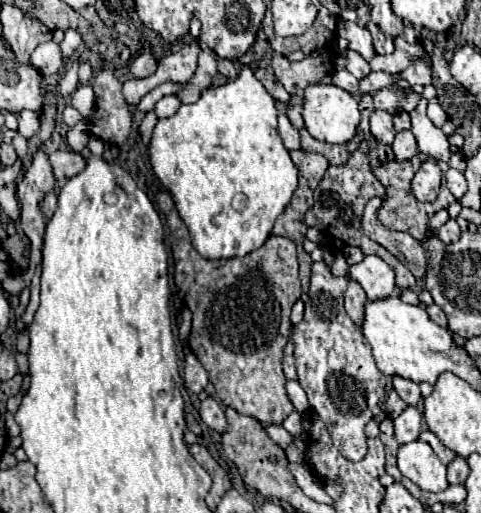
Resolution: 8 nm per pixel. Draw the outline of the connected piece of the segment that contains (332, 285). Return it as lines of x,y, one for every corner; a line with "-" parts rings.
323,261
313,263
311,267
311,289
309,305
305,307
305,317
301,323
293,325
293,345
297,349
297,373
299,383
309,397
313,411
321,415
331,435
331,441
339,453
349,461
361,461
367,451
363,427
373,413
367,405
367,383
369,379
383,379
383,373
377,369
371,347
365,341
361,329
349,319
343,309
343,293
349,279
335,277

